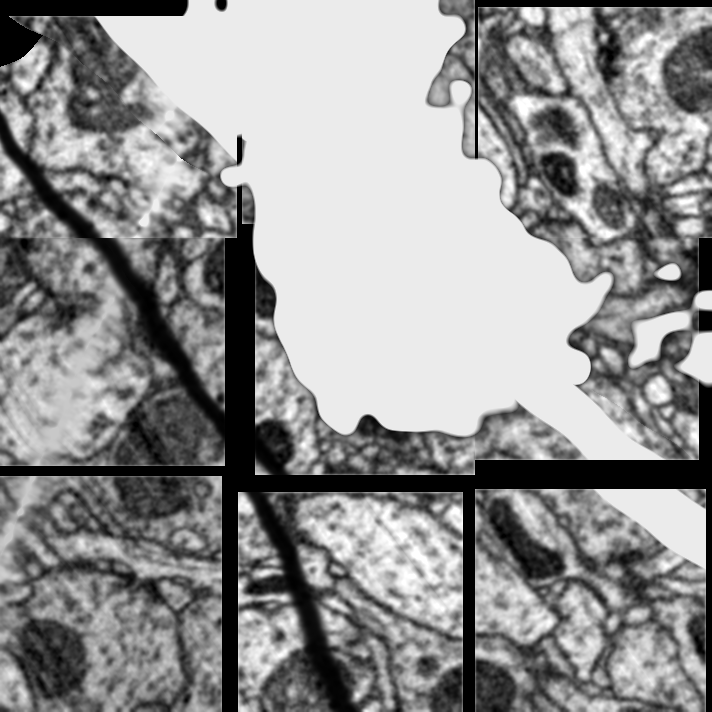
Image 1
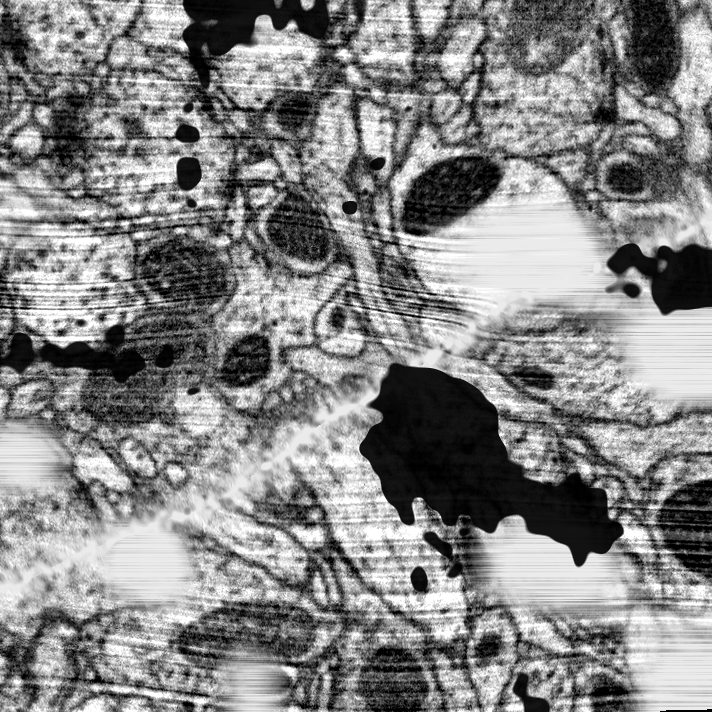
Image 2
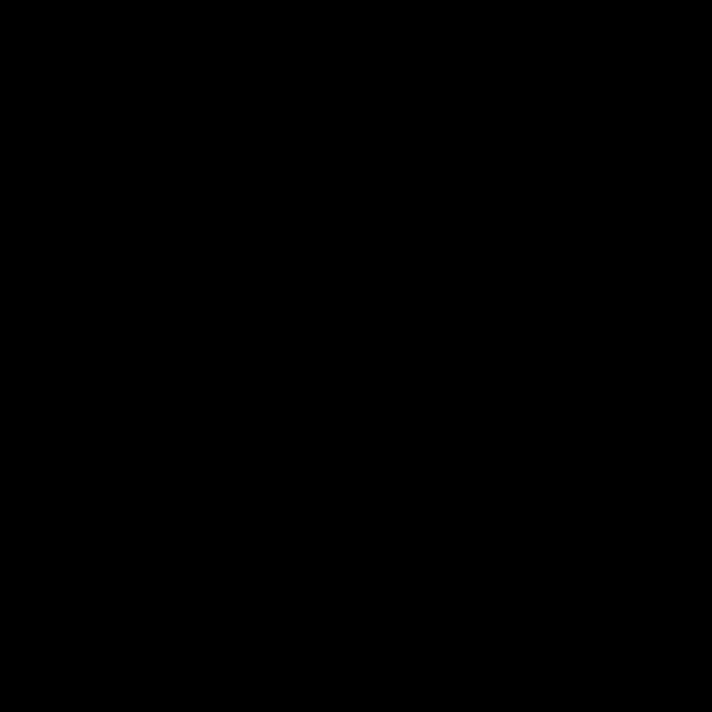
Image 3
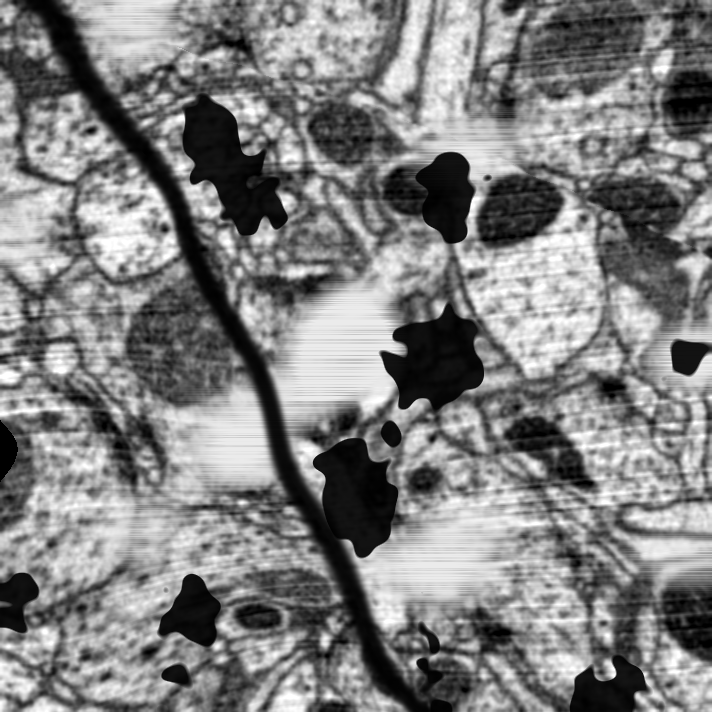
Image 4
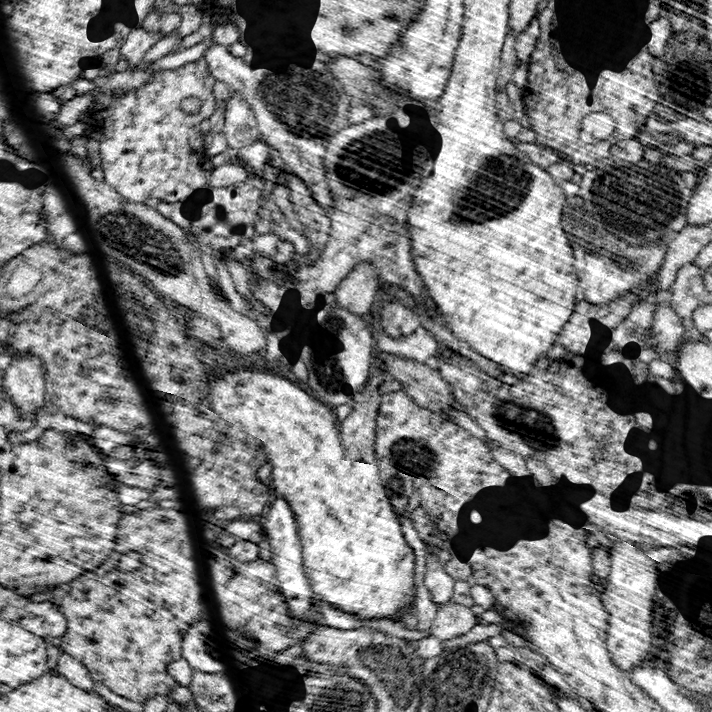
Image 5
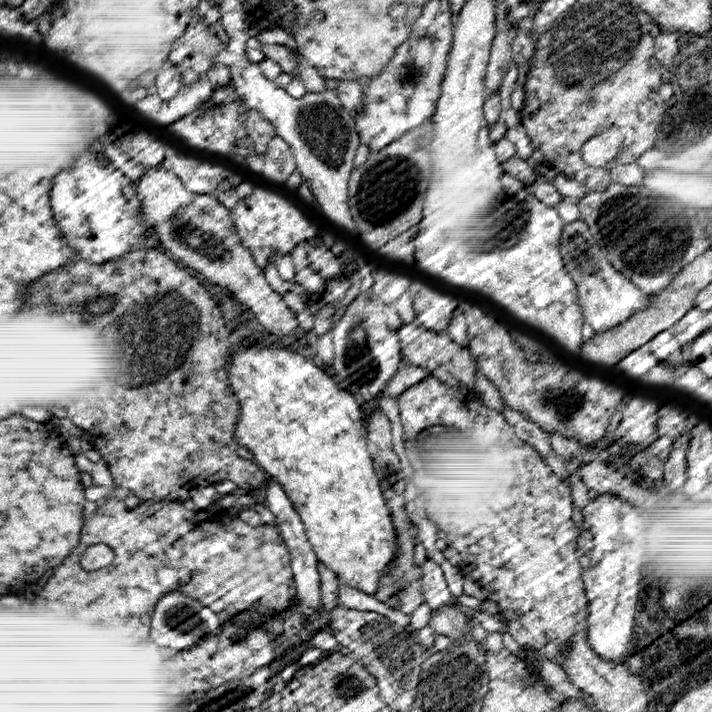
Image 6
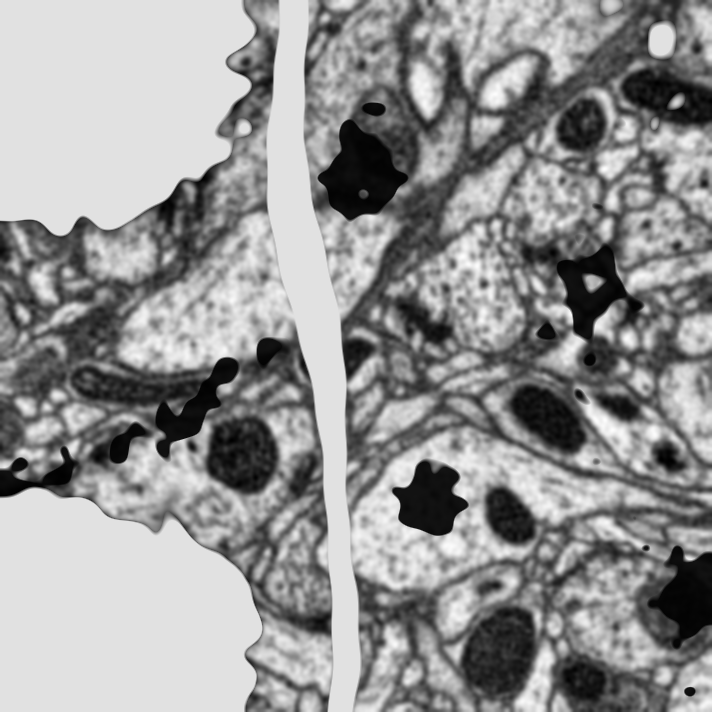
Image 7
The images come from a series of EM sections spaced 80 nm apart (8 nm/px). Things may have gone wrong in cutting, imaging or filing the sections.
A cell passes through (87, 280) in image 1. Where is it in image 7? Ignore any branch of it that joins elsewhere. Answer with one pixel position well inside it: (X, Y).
(545, 204)

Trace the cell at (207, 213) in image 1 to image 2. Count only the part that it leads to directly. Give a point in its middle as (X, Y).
(288, 158)

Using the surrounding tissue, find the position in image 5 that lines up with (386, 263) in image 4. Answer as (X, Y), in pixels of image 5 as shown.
(340, 242)

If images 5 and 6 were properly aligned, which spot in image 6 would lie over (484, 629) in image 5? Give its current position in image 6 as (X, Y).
(476, 621)

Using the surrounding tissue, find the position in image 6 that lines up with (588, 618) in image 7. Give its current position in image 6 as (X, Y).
(607, 135)

